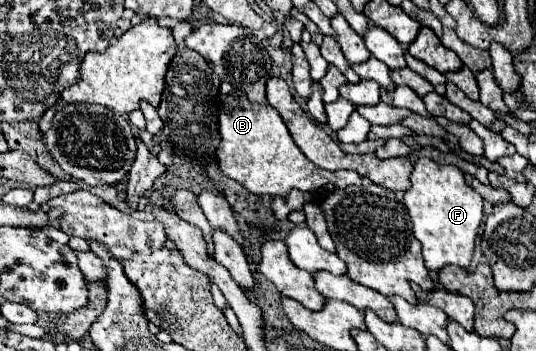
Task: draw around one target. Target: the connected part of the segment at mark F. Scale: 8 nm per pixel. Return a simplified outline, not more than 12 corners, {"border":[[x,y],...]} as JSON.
{"border":[[418,159],[404,193],[426,267],[468,267],[482,197]]}

